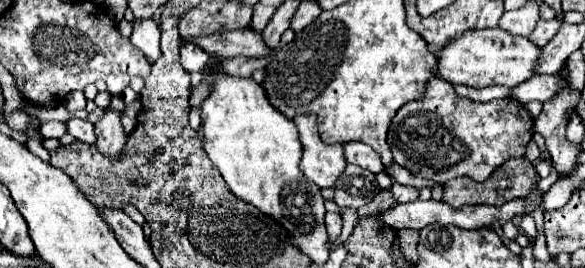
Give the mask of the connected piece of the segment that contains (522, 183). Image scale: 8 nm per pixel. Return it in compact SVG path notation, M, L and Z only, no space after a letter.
M521 157L521 159L513 159L513 161L507 161L505 165L501 165L493 177L489 177L489 181L483 181L483 183L477 183L469 177L457 177L449 183L445 183L445 193L443 193L443 203L451 205L451 207L457 207L461 209L463 205L503 205L511 199L517 199L517 197L525 197L533 187L535 187L535 169L531 167L531 163Z

